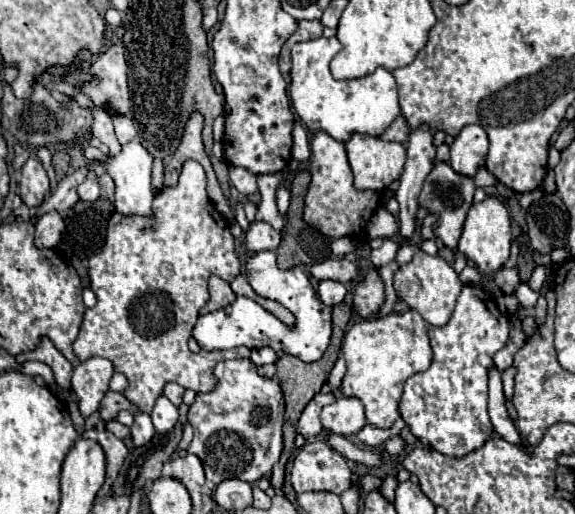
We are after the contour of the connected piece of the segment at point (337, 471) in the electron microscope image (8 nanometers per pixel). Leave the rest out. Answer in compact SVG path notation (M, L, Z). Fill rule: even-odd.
M307 441L293 461L291 485L295 493L329 491L341 495L349 485L349 465L325 441Z

